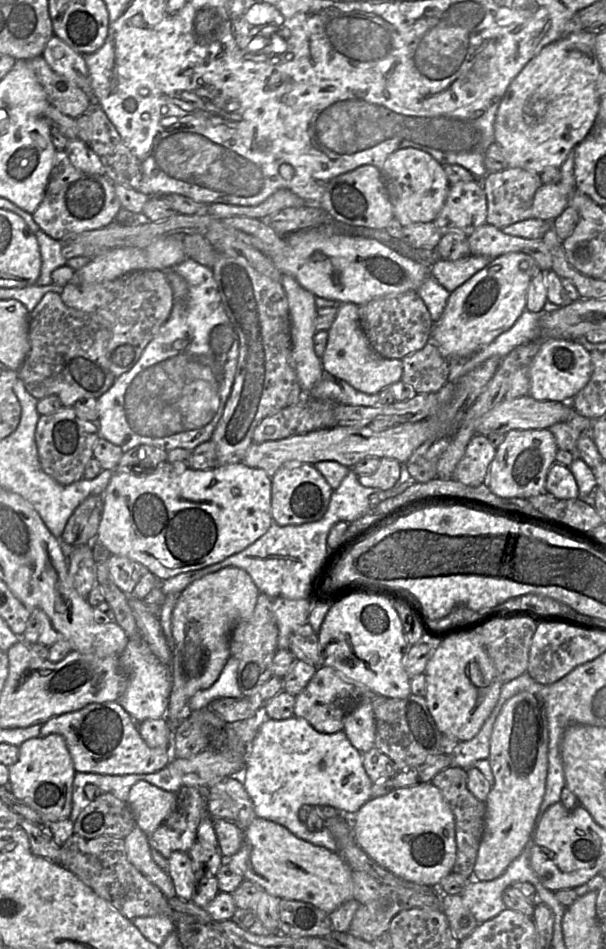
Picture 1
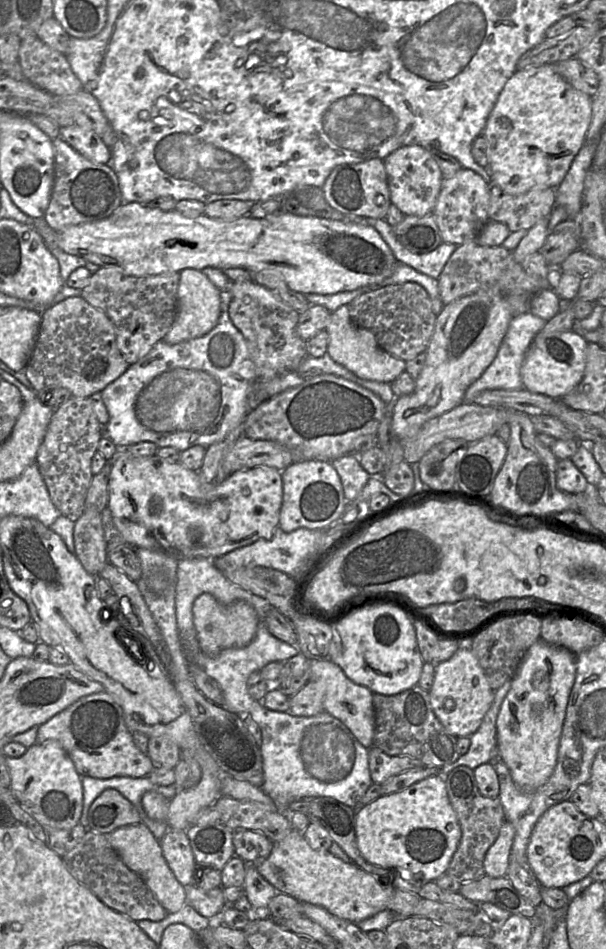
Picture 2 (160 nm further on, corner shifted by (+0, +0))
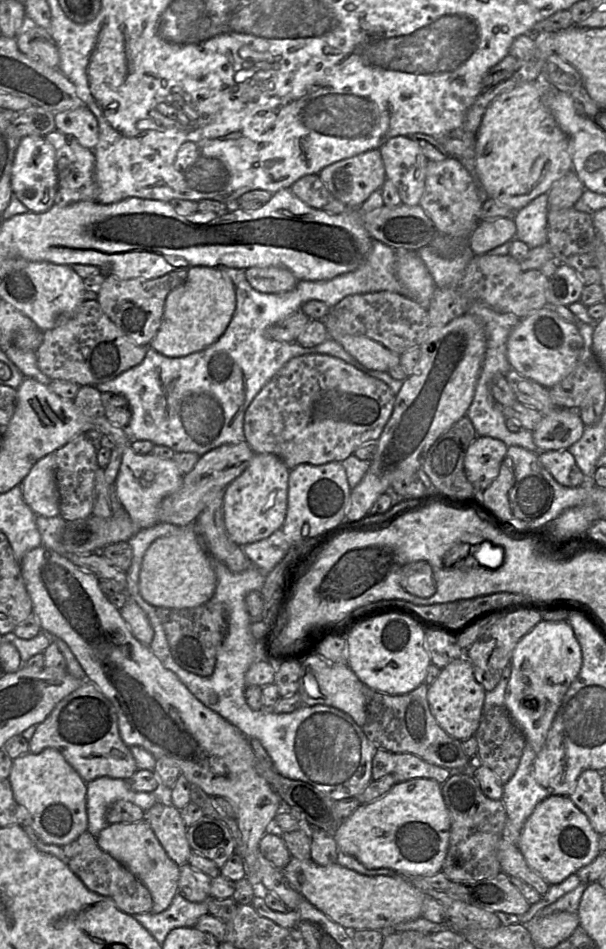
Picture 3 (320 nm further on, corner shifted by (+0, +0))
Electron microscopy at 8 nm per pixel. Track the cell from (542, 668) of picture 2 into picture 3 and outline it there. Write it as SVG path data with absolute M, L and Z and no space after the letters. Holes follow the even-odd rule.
M542 620L516 645L511 658L511 675L504 706L534 751L540 751L544 745L562 699L581 665L581 648L567 621Z

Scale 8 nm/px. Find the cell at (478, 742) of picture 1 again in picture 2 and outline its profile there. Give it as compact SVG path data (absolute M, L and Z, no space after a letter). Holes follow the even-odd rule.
M507 680L502 689L495 691L493 702L485 714L481 725L469 737L470 746L467 753L461 755L455 762L437 770L437 775L444 782L448 773L458 766L467 766L474 770L476 767L494 760L496 755L496 719L510 686L511 680Z

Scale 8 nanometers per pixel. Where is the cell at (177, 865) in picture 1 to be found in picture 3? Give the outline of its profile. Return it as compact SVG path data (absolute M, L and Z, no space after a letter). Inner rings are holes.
M156 802L145 811L144 820L150 824L160 844L178 866L189 863L191 847L180 810L174 805Z

